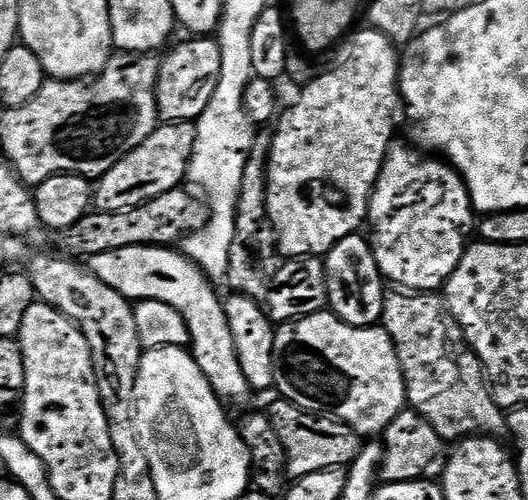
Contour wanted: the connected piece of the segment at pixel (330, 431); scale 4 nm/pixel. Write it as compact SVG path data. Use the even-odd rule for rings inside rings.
M276 400L266 410L268 419L272 421L274 432L278 432L278 440L282 440L284 449L284 469L289 479L310 476L310 472L322 472L330 468L349 467L358 456L362 445L361 435L353 426L339 422L337 418L326 414L311 414L287 400Z

